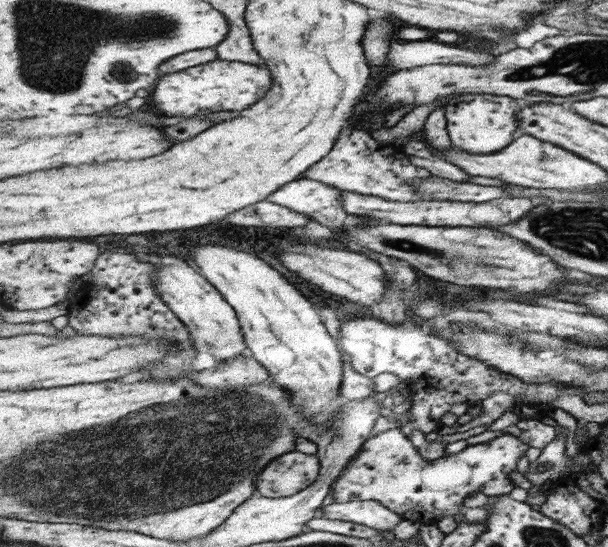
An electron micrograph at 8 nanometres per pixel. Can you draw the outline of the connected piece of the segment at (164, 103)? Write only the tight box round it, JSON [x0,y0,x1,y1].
[153,60,273,118]

